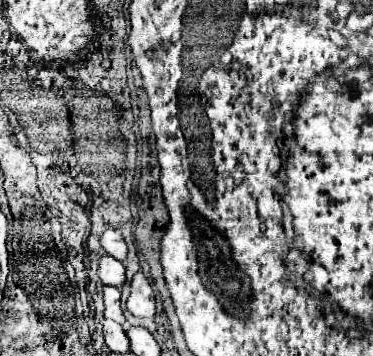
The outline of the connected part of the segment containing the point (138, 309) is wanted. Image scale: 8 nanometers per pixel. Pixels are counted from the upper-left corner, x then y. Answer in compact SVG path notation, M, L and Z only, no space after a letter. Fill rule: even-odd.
M138 271L132 277L130 297L126 301L126 307L128 307L128 311L134 317L150 317L152 319L154 313L156 313L156 307L154 307L154 291L152 291L152 285L144 277L142 271Z

